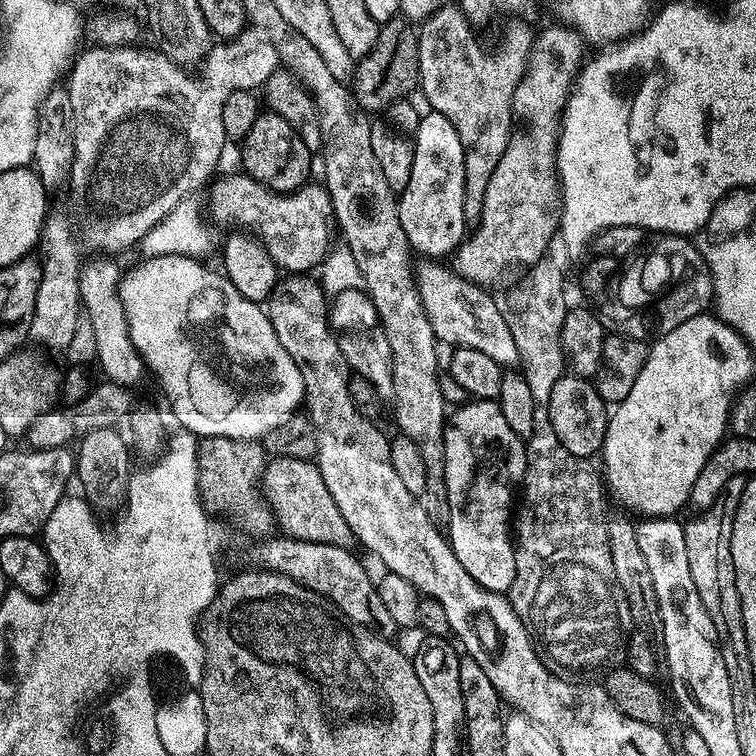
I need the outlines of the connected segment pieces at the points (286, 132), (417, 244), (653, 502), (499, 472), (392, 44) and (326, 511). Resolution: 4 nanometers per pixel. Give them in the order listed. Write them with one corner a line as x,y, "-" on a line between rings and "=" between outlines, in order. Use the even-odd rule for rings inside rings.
267,110
261,111
260,116
254,118
254,127
250,134
246,134
239,148
240,160
244,163
243,171
270,191
296,192
309,183
308,171
312,168
314,154
308,149
306,142
298,138
294,126
290,126
286,118
=
425,111
416,131
414,166
410,166
410,182
406,182
406,190
398,196
398,218
402,222
402,230
406,230
409,249
413,253
420,252
416,254
424,258
451,257
466,239
463,201
464,151
462,142
458,142
458,130
454,130
454,126
450,126
449,120
442,118
442,114
=
701,314
694,318
686,318
686,322
682,322
682,326
674,326
674,330
670,330
670,334
655,337
648,349
646,366
642,366
642,371
638,374
630,394
626,394
626,398
622,398
622,402
611,409
608,417
608,429
606,430
606,438
602,449
602,457
604,456
602,479
606,485
607,495
611,499
613,496
622,507
629,508
632,512
641,512
639,515
644,518
675,517
677,515
676,511
683,504
687,505
691,501
692,487
702,470
702,466
706,466
710,454
714,454
714,450
720,447
726,433
729,431
732,401
737,392
751,381
748,379
752,376
752,356
754,356
754,352
753,349
748,347
748,343
725,320
720,319
715,314
=
496,400
467,401
456,413
447,417
444,429
445,450
444,488
448,491
448,530
446,537
452,546
458,561
470,574
470,581
477,584
477,589
484,592
507,593
514,582
514,558
516,545
510,531
510,521
514,516
514,500
512,491
521,487
526,470
526,444
521,436
510,430
506,418
502,418
502,410
=
404,18
392,20
383,25
378,34
378,42
372,47
372,52
366,54
360,60
355,61
354,71
350,77
350,87
353,96
361,108
369,114
380,114
389,108
391,104
403,101
413,91
417,91
420,83
420,37
415,27
404,21
=
285,456
271,457
265,463
263,475
260,477
260,487
264,500
268,503
268,509
272,512
272,519
283,535
291,536
293,540
301,540
302,542
318,542
326,546
347,549
353,547
354,537
351,528
346,524
345,518
342,518
342,513
338,510
333,495
322,482
322,474
312,460
286,458

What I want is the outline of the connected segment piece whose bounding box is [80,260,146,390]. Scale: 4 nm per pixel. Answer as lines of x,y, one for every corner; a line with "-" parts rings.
92,260
80,269
80,303
83,315
88,316
88,324
92,327
92,340
96,343
96,360
105,372
107,379
114,384
121,384
126,389
134,386
146,376
144,359
138,354
134,342
130,338
130,330
126,326
126,314
122,310
119,284
122,268
112,260

